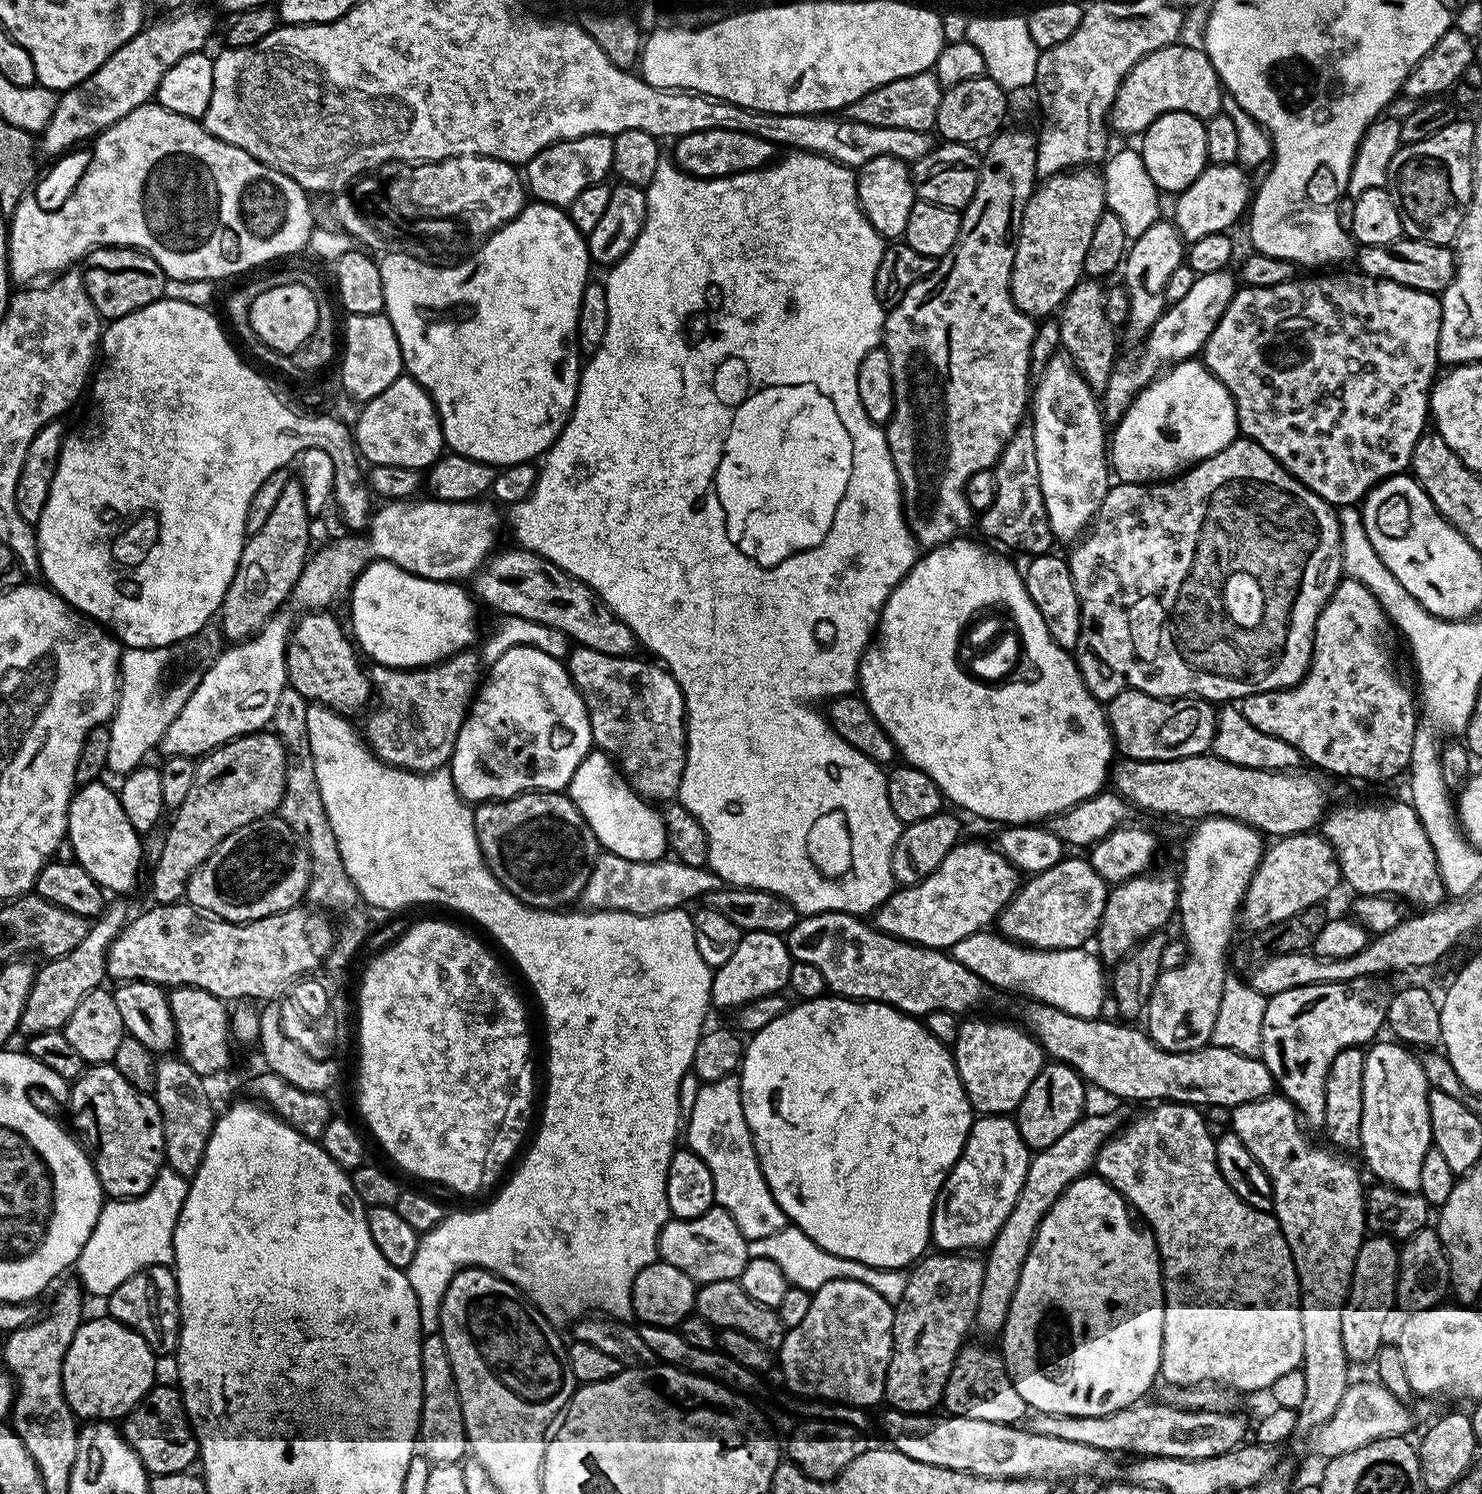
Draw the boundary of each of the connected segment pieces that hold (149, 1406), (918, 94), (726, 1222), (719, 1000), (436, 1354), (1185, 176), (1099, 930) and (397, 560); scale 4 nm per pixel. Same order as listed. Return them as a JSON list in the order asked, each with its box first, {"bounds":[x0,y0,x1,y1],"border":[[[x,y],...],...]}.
[{"bounds":[122,1382,197,1476],"border":[[[163,1382],[153,1384],[151,1390],[122,1418],[122,1435],[152,1476],[187,1472],[197,1463],[196,1435],[192,1432],[179,1387],[172,1385],[171,1388]]]},{"bounds":[847,71,944,132],"border":[[[935,71],[910,74],[906,78],[894,78],[870,94],[862,94],[858,102],[848,105],[847,119],[854,122],[866,122],[866,126],[887,126],[898,130],[922,130],[932,132],[936,127],[938,106],[942,103],[944,89],[940,87]]]},{"bounds":[658,1206,750,1285],"border":[[[714,1206],[698,1218],[668,1219],[660,1231],[658,1256],[663,1263],[678,1266],[678,1270],[696,1281],[697,1285],[726,1282],[740,1279],[742,1270],[750,1259],[748,1243],[730,1213],[724,1208]]]},{"bounds":[712,932,793,1010],"border":[[[765,932],[743,933],[738,942],[738,950],[734,950],[734,955],[722,967],[713,971],[712,1004],[715,1007],[738,1010],[743,1004],[749,1004],[752,1000],[757,1000],[763,996],[777,995],[787,985],[792,962],[793,958],[788,953],[788,945],[784,936],[775,936],[774,934],[766,934]]]},{"bounds":[418,1334,470,1466],"border":[[[428,1334],[421,1339],[420,1365],[422,1366],[422,1406],[418,1433],[419,1451],[433,1466],[460,1464],[469,1455],[470,1445],[458,1398],[458,1386],[454,1382],[454,1370],[450,1366],[450,1354],[446,1350],[446,1342],[439,1334]]]},{"bounds":[1138,112,1208,194],"border":[[[1171,112],[1162,114],[1144,133],[1138,151],[1144,160],[1150,178],[1161,193],[1179,194],[1208,164],[1206,154],[1206,130],[1204,121],[1199,120],[1194,114],[1185,112]]]},{"bounds":[1094,870,1182,966],"border":[[[1149,870],[1140,876],[1132,876],[1126,882],[1115,885],[1106,898],[1106,910],[1102,910],[1100,925],[1096,927],[1094,945],[1108,966],[1115,966],[1122,957],[1130,954],[1152,932],[1161,931],[1168,919],[1178,912],[1182,888],[1177,877],[1168,872]]]},{"bounds":[291,498,500,610],"border":[[[484,498],[457,504],[423,499],[385,503],[385,508],[377,507],[373,511],[363,534],[348,534],[352,536],[333,539],[320,546],[317,552],[315,549],[294,586],[291,603],[296,603],[300,610],[331,609],[331,604],[351,589],[360,571],[374,560],[388,560],[402,571],[425,581],[460,582],[463,576],[471,577],[479,572],[493,555],[496,539],[500,536],[497,505],[487,504],[489,501]]]}]

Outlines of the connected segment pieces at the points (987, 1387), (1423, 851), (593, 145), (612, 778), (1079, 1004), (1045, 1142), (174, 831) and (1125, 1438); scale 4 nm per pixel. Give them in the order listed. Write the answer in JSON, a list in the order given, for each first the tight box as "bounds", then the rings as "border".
[{"bounds":[942,1343,1029,1423],"border":[[[965,1343],[960,1356],[954,1362],[954,1370],[946,1382],[946,1390],[942,1401],[943,1407],[951,1415],[966,1418],[982,1418],[982,1422],[1009,1423],[1012,1416],[1020,1416],[1029,1411],[1028,1403],[1018,1394],[1014,1382],[1010,1378],[1003,1355],[999,1351],[987,1352],[980,1344]]]},{"bounds":[1322,800,1446,910],"border":[[[1392,800],[1389,804],[1352,804],[1349,808],[1334,808],[1322,821],[1322,835],[1336,852],[1343,883],[1348,883],[1353,893],[1361,896],[1390,896],[1400,902],[1409,900],[1417,904],[1415,907],[1420,910],[1437,908],[1445,903],[1446,893],[1438,862],[1434,858],[1434,848],[1430,846],[1430,838],[1426,838],[1426,830],[1411,803]]]},{"bounds":[526,136,614,209],"border":[[[583,136],[573,140],[559,140],[557,144],[551,144],[542,149],[538,154],[531,156],[526,162],[528,176],[526,172],[526,188],[532,192],[537,201],[541,204],[553,204],[556,208],[567,209],[574,198],[578,198],[581,190],[586,190],[586,186],[603,184],[609,179],[612,172],[612,159],[614,158],[614,146],[610,136]]]},{"bounds":[566,750,669,860],"border":[[[599,750],[589,751],[584,761],[574,770],[566,794],[578,806],[588,823],[589,833],[603,851],[613,852],[631,860],[662,860],[669,851],[663,815],[635,792],[620,775],[612,757]]]},{"bounds":[950,930,1096,1016],"border":[[[992,930],[975,932],[970,938],[962,938],[962,942],[958,942],[950,950],[951,956],[959,964],[974,970],[974,974],[981,976],[984,983],[993,989],[1021,988],[1022,991],[1032,995],[1029,997],[1033,1001],[1049,1004],[1075,1016],[1087,1016],[1095,1013],[1096,1008],[1096,996],[1092,993],[1096,988],[1096,980],[1094,977],[1088,976],[1088,956],[1086,953],[1084,948],[1029,948]]]},{"bounds":[1014,1062,1086,1150],"border":[[[1059,1062],[1045,1063],[1040,1069],[1038,1078],[1030,1082],[1030,1090],[1026,1090],[1026,1098],[1016,1107],[1014,1119],[1026,1146],[1030,1150],[1039,1150],[1050,1146],[1050,1142],[1058,1142],[1070,1126],[1074,1126],[1085,1115],[1084,1088],[1086,1082],[1068,1064]]]},{"bounds":[152,730,289,904],"border":[[[261,730],[220,745],[197,763],[194,783],[182,806],[171,813],[172,821],[168,824],[156,869],[152,872],[152,896],[156,904],[183,901],[192,871],[216,849],[222,838],[263,816],[273,815],[279,809],[289,759],[287,748],[275,732]]]},{"bounds":[1027,1402,1250,1460],"border":[[[1141,1402],[1138,1404],[1132,1404],[1129,1408],[1123,1408],[1122,1410],[1114,1410],[1114,1414],[1102,1414],[1101,1416],[1059,1416],[1058,1414],[1046,1414],[1041,1412],[1033,1415],[1032,1421],[1027,1421],[1027,1428],[1034,1434],[1050,1434],[1050,1438],[1066,1438],[1066,1442],[1082,1442],[1082,1446],[1094,1446],[1098,1450],[1102,1450],[1106,1454],[1112,1454],[1112,1452],[1134,1452],[1135,1457],[1143,1458],[1146,1456],[1165,1456],[1166,1458],[1182,1458],[1183,1460],[1201,1460],[1202,1458],[1214,1458],[1218,1454],[1226,1454],[1227,1452],[1234,1451],[1235,1448],[1241,1447],[1245,1443],[1246,1437],[1249,1435],[1250,1424],[1243,1420],[1239,1416],[1239,1411],[1233,1410],[1230,1412],[1187,1412],[1181,1408],[1175,1408],[1169,1404],[1161,1404],[1159,1402]]]}]

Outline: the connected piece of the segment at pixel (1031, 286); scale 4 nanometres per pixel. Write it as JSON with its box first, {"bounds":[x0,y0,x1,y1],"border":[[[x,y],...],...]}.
{"bounds":[1010,167,1104,318],"border":[[[1091,167],[1060,172],[1057,176],[1047,177],[1043,182],[1037,183],[1026,202],[1026,210],[1022,210],[1022,222],[1020,231],[1016,234],[1016,249],[1010,274],[1010,294],[1014,298],[1014,306],[1018,306],[1022,314],[1033,318],[1051,317],[1074,290],[1074,286],[1080,283],[1084,276],[1090,237],[1094,235],[1094,226],[1098,226],[1098,218],[1102,218],[1104,211],[1104,178]]]}

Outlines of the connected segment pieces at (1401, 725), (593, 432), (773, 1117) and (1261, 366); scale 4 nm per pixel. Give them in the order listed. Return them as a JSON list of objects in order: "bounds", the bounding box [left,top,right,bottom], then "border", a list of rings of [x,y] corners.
[{"bounds":[1238,579,1418,780],"border":[[[1341,579],[1339,586],[1330,594],[1322,614],[1318,614],[1318,622],[1314,630],[1314,642],[1312,643],[1312,660],[1308,664],[1308,672],[1300,679],[1295,688],[1281,688],[1279,692],[1259,692],[1250,694],[1239,701],[1238,707],[1246,722],[1254,726],[1254,730],[1262,730],[1262,734],[1270,734],[1274,738],[1282,738],[1282,742],[1290,742],[1300,752],[1305,761],[1313,764],[1313,769],[1321,773],[1333,772],[1336,776],[1353,776],[1356,780],[1392,780],[1404,767],[1407,769],[1412,764],[1412,751],[1414,750],[1414,738],[1418,727],[1418,704],[1414,699],[1414,692],[1407,688],[1402,681],[1396,677],[1396,668],[1392,665],[1392,652],[1388,649],[1388,630],[1390,623],[1388,616],[1383,612],[1382,606],[1376,601],[1376,596],[1362,586],[1362,582]]]},{"bounds":[510,150,918,916],"border":[[[792,150],[782,156],[775,162],[763,168],[756,168],[752,172],[734,172],[731,176],[711,178],[689,176],[688,173],[681,172],[672,162],[660,163],[646,189],[648,201],[642,234],[638,234],[631,250],[619,262],[607,269],[608,280],[603,281],[606,290],[606,306],[610,310],[606,338],[602,338],[602,346],[598,346],[598,350],[591,353],[583,365],[580,385],[576,388],[576,404],[568,416],[568,423],[560,431],[560,437],[542,457],[544,465],[542,463],[539,465],[534,490],[522,502],[511,505],[510,512],[512,512],[512,528],[516,531],[515,543],[529,552],[536,552],[544,560],[554,562],[554,566],[566,570],[566,574],[590,585],[602,598],[602,602],[610,606],[612,613],[622,618],[626,626],[630,626],[637,641],[643,647],[645,644],[653,652],[651,655],[667,668],[678,682],[684,695],[684,731],[686,733],[684,769],[678,802],[686,810],[690,810],[694,818],[700,820],[702,830],[708,839],[707,867],[711,872],[725,885],[733,888],[757,888],[778,894],[792,903],[797,913],[806,916],[812,916],[815,912],[872,914],[880,905],[888,901],[894,891],[892,851],[898,842],[902,827],[894,810],[890,810],[890,798],[886,798],[888,778],[881,765],[866,758],[866,754],[854,750],[854,746],[850,746],[850,742],[842,739],[828,724],[827,719],[821,713],[819,716],[808,704],[814,703],[815,700],[827,702],[834,696],[846,696],[857,691],[860,659],[868,649],[876,631],[876,625],[880,622],[880,610],[884,607],[886,598],[890,598],[894,586],[902,582],[902,578],[915,566],[918,559],[918,545],[912,536],[912,531],[908,528],[908,519],[904,516],[904,497],[900,491],[898,474],[894,470],[894,462],[888,449],[888,437],[881,425],[872,423],[866,410],[862,410],[862,402],[858,398],[858,366],[862,366],[862,358],[866,358],[870,350],[881,347],[884,334],[886,310],[874,294],[874,278],[878,274],[878,262],[882,262],[886,241],[878,234],[878,230],[874,230],[874,226],[870,226],[863,210],[860,209],[860,203],[856,197],[856,172],[853,169],[813,152]]]},{"bounds":[738,994,974,1269],"border":[[[835,994],[800,1000],[778,1014],[770,1026],[762,1026],[762,1030],[751,1033],[738,1075],[742,1111],[756,1148],[757,1162],[774,1199],[793,1225],[804,1231],[822,1250],[875,1268],[907,1269],[929,1251],[932,1208],[936,1205],[936,1195],[944,1185],[948,1171],[962,1154],[968,1132],[972,1128],[974,1109],[960,1081],[953,1053],[945,1044],[938,1042],[938,1038],[934,1038],[934,1034],[930,1034],[930,1030],[917,1017],[900,1012],[891,1004],[851,1000]]]},{"bounds":[1202,274,1442,505],"border":[[[1324,274],[1313,275],[1316,276],[1313,280],[1297,278],[1265,288],[1241,287],[1226,306],[1218,326],[1214,326],[1210,338],[1204,343],[1202,363],[1220,379],[1222,386],[1226,386],[1226,390],[1235,400],[1236,427],[1241,437],[1258,442],[1258,446],[1262,446],[1262,450],[1271,454],[1291,476],[1298,478],[1298,482],[1302,482],[1310,490],[1314,490],[1314,494],[1318,494],[1318,498],[1328,504],[1359,505],[1376,485],[1391,476],[1401,475],[1411,465],[1414,446],[1420,441],[1420,437],[1425,435],[1424,423],[1429,423],[1430,420],[1430,393],[1434,377],[1437,375],[1436,368],[1438,369],[1436,343],[1442,322],[1442,306],[1439,295],[1419,292],[1393,280],[1375,280],[1373,276],[1363,274],[1320,275]]]}]

